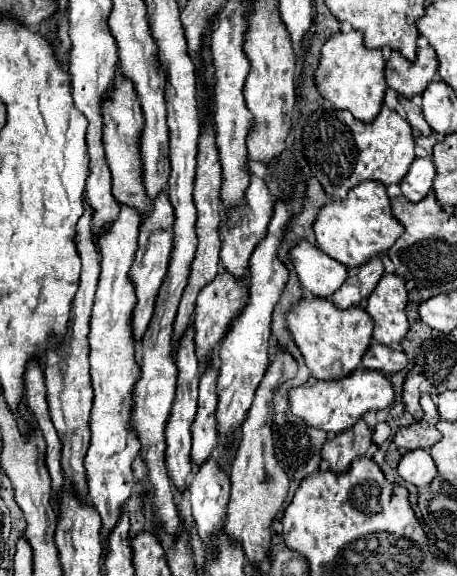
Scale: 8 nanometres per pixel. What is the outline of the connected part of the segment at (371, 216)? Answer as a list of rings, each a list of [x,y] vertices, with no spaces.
[[[366,181],[350,189],[348,197],[334,199],[328,205],[324,205],[316,217],[314,233],[316,233],[318,247],[326,255],[352,269],[366,263],[366,259],[386,253],[396,243],[396,239],[404,233],[404,227],[392,215],[386,187],[378,181]]]

